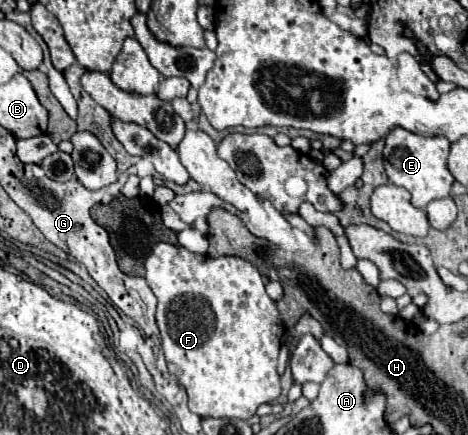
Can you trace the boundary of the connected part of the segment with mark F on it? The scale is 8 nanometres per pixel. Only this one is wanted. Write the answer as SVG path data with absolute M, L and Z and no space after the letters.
M157 243L151 251L151 255L145 261L145 279L147 285L151 287L151 291L157 297L157 325L161 331L161 339L163 339L163 351L165 351L165 359L167 359L167 367L169 371L181 381L181 385L185 387L187 395L189 395L189 409L193 413L197 413L199 417L227 417L227 419L249 419L255 415L257 407L261 403L271 403L279 397L281 393L281 383L279 383L279 373L277 373L277 357L279 357L279 347L281 347L281 339L285 333L283 321L279 317L277 305L275 301L265 293L265 285L261 279L261 273L245 259L241 257L209 257L209 255L197 255L191 253L183 247L171 245L171 243Z

